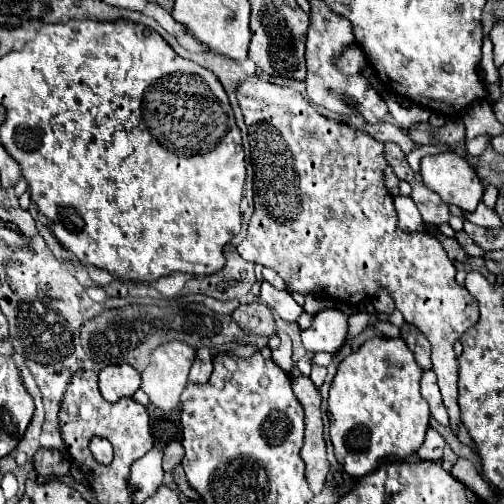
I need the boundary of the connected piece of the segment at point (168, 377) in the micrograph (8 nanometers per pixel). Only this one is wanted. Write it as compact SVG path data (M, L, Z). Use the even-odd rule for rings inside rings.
M181 341L159 345L151 353L151 361L141 373L141 389L147 393L153 405L163 411L171 411L177 407L179 397L187 385L187 375L193 359L195 349Z

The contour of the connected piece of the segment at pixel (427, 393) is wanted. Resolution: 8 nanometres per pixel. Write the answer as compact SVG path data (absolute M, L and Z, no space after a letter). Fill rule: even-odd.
M429 369L429 371L423 371L423 377L421 377L421 395L423 395L423 399L429 403L431 415L433 415L441 425L449 425L449 415L447 415L447 409L445 409L445 405L443 405L441 393L439 393L437 377L435 377L435 373L433 373L431 369Z

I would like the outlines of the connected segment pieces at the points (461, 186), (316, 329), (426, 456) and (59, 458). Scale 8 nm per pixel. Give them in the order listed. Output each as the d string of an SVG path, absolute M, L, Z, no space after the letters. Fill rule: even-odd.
M455 151L427 155L421 159L423 183L463 211L475 211L483 197L483 183L475 169Z
M325 309L313 317L309 329L301 331L301 339L307 351L333 353L343 347L347 335L347 315L339 309Z
M429 427L429 429L427 429L427 435L425 435L425 441L423 441L423 445L419 447L417 455L419 455L423 461L439 461L441 455L443 455L443 447L445 447L443 437L441 437L433 427Z
M39 449L35 453L35 459L33 459L33 465L35 465L35 471L39 475L67 475L69 471L69 463L63 459L63 455L57 451L57 449Z

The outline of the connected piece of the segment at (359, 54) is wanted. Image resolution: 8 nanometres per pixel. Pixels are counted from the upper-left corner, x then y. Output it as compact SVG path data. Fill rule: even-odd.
M353 45L353 47L347 47L337 59L335 59L335 67L345 73L345 75L355 75L361 71L361 67L365 65L365 55L363 51Z

